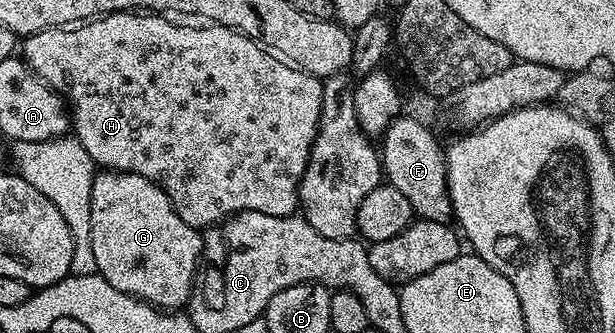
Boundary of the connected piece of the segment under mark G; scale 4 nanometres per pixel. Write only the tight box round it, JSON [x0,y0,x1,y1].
[91,169,204,309]

